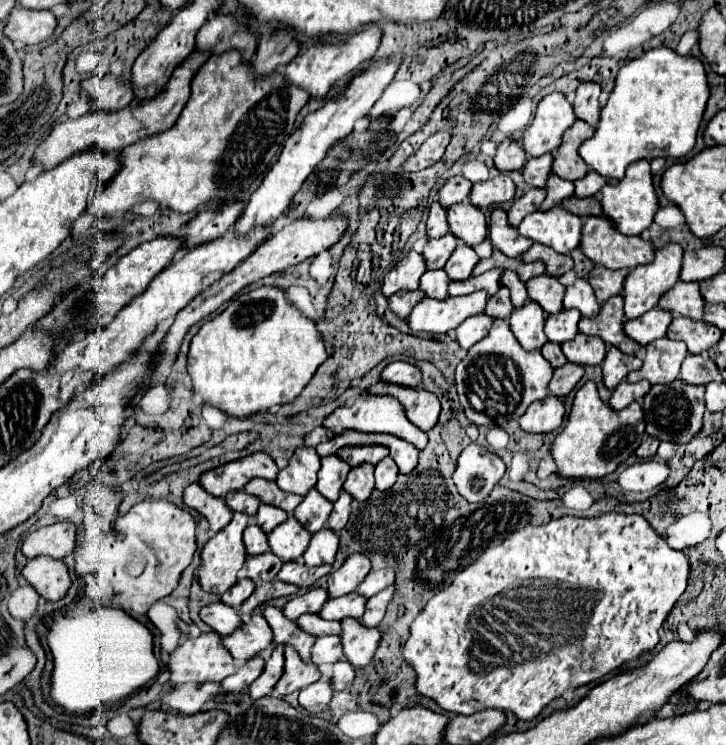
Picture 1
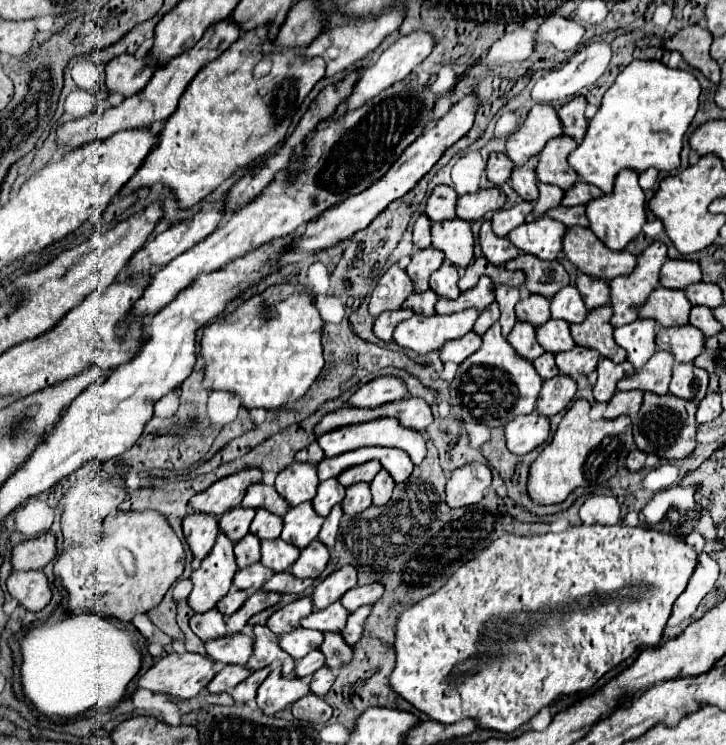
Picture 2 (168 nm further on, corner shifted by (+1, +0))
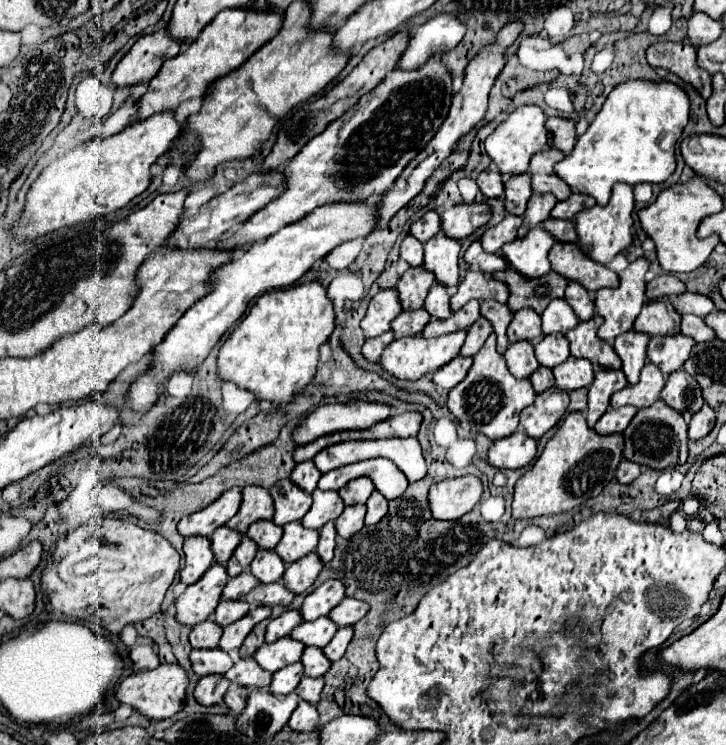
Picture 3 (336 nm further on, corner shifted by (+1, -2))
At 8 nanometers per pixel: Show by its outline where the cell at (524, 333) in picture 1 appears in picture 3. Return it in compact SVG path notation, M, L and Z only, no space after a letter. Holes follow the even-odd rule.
M522 340L516 344L510 344L508 350L504 352L504 360L512 372L514 378L530 378L532 372L536 372L536 368L540 366L536 356L534 356L534 348L530 342Z

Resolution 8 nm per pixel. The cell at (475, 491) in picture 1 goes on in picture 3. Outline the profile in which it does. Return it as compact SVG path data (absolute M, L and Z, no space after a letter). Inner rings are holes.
M460 476L430 486L428 508L436 520L456 520L470 512L482 496L482 484L476 476Z

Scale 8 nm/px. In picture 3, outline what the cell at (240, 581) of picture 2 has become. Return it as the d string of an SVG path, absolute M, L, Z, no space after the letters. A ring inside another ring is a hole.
M242 572L240 576L228 580L228 584L224 586L222 598L224 598L224 600L240 600L240 598L244 598L254 586L258 586L258 580L256 580L250 572Z

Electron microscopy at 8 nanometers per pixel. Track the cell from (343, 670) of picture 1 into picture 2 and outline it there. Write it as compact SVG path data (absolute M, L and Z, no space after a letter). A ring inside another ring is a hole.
M324 666L324 668L316 670L316 674L312 674L310 690L312 690L314 694L318 694L318 696L326 696L326 694L328 694L328 690L332 688L334 680L336 680L334 672L332 672L332 670L328 670L328 668Z

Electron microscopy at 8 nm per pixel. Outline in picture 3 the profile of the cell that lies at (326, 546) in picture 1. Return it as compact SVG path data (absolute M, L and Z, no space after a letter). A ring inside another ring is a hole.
M312 552L312 554L308 554L308 556L304 556L304 558L300 558L300 560L292 562L292 564L288 564L288 566L286 566L286 572L284 572L284 576L282 576L282 582L284 582L284 586L286 586L290 592L302 594L302 592L306 592L306 590L314 584L316 576L318 576L318 572L320 572L322 568L324 568L322 560L316 558L316 554Z

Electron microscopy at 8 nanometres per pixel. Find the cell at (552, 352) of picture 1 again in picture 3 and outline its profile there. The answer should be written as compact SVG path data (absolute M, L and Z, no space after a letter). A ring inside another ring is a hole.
M538 368L532 376L530 376L530 382L532 382L532 388L536 394L544 392L546 388L552 388L554 386L554 380L552 380L552 370L548 368Z

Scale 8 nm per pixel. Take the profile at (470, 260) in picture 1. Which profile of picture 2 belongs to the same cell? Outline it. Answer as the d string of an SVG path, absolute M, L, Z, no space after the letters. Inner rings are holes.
M444 262L432 276L430 276L430 288L438 294L438 296L446 296L446 298L456 298L460 294L458 288L458 270L456 266L448 266L448 262Z

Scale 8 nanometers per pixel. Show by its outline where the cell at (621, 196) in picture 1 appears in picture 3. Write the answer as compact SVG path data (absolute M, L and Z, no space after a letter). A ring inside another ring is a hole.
M616 184L610 196L610 202L606 206L594 206L588 210L582 210L576 218L576 234L578 234L578 246L580 250L590 256L592 260L600 264L608 264L618 252L628 248L632 244L632 210L634 210L634 194L628 184Z

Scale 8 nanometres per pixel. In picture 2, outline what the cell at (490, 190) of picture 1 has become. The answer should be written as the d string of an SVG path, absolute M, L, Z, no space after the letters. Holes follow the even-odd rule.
M486 188L486 190L478 190L472 194L464 194L458 198L458 206L456 206L456 214L462 220L480 220L484 216L488 216L494 210L500 210L506 202L506 194L500 188Z

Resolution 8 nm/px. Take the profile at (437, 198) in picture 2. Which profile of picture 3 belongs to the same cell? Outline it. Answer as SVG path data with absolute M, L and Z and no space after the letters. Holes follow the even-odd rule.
M426 212L420 220L416 220L410 228L408 234L416 236L422 244L428 242L432 236L436 236L440 232L440 216L436 212Z

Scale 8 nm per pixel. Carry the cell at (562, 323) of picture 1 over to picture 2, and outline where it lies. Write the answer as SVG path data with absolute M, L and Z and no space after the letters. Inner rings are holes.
M548 320L544 326L540 326L536 330L536 338L538 344L552 354L564 352L564 350L572 350L576 344L572 342L572 334L570 334L570 324L568 322L560 322L560 320Z

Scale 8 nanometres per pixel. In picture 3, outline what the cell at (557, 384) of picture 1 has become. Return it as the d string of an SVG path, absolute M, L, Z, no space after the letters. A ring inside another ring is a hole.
M550 388L538 394L534 404L520 412L520 430L536 440L542 438L566 414L568 402L568 394L560 392L558 388Z

